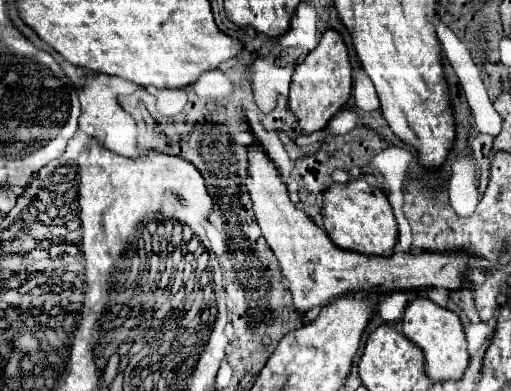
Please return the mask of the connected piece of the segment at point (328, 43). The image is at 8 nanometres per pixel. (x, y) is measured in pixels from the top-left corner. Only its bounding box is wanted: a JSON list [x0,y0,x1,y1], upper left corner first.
[289,29,353,133]

